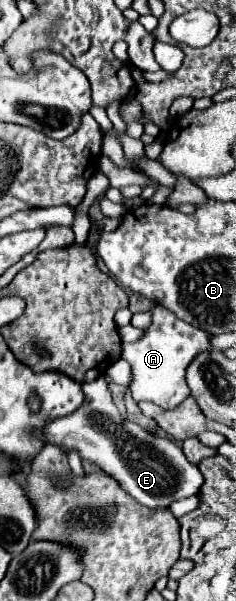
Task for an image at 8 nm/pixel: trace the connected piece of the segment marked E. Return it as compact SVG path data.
M103 377L83 383L85 401L71 415L49 421L39 437L45 445L61 447L65 453L77 451L81 461L93 463L103 473L117 479L117 483L127 491L137 503L151 509L165 509L173 501L197 495L203 485L203 475L197 465L189 463L183 449L169 437L151 433L137 423L121 417L113 403L109 385Z

